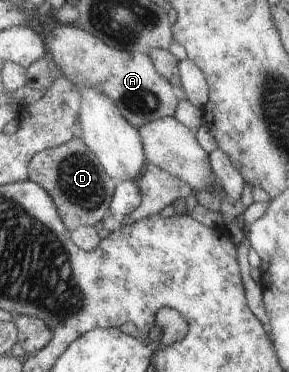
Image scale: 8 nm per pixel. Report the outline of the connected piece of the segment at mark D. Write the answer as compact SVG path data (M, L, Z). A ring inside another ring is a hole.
M74 138L68 143L54 147L54 149L45 149L36 153L28 164L28 171L29 180L38 183L52 197L52 201L54 201L54 205L68 229L94 227L110 214L109 205L116 189L116 181L104 171L104 168L98 163L96 154L88 149L84 140Z

